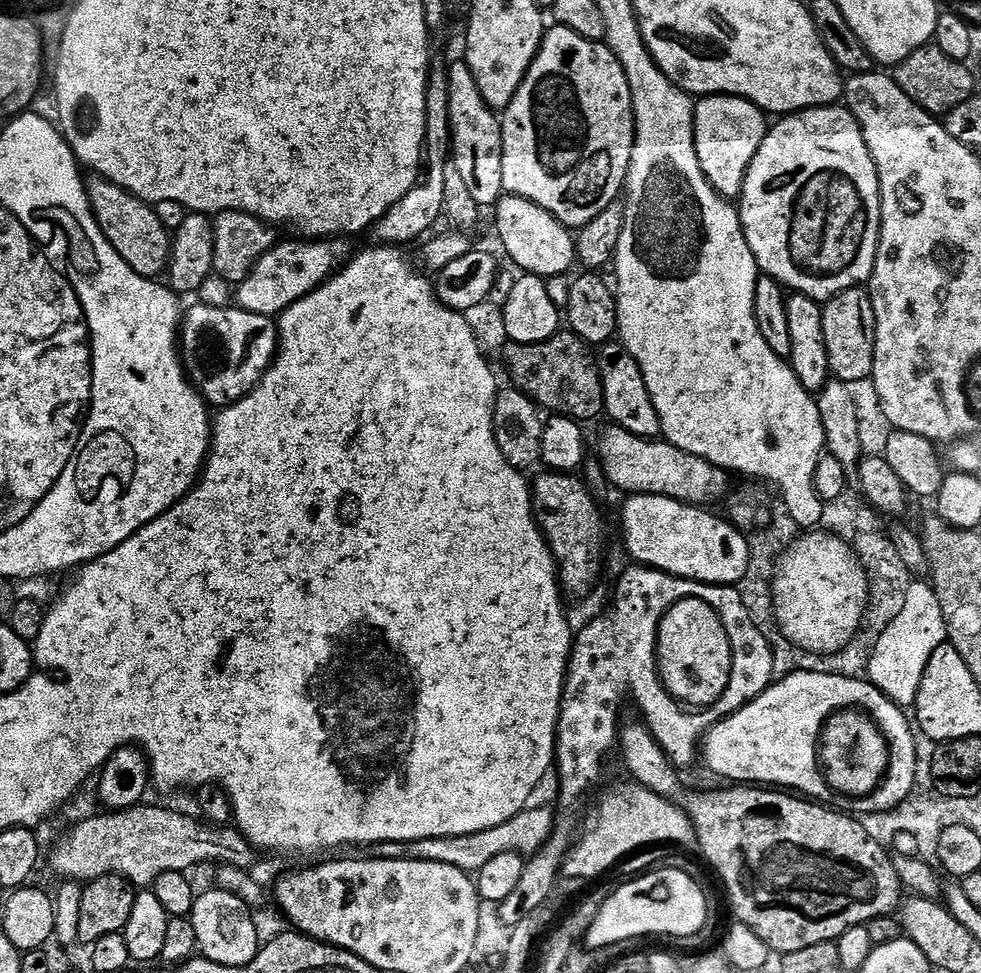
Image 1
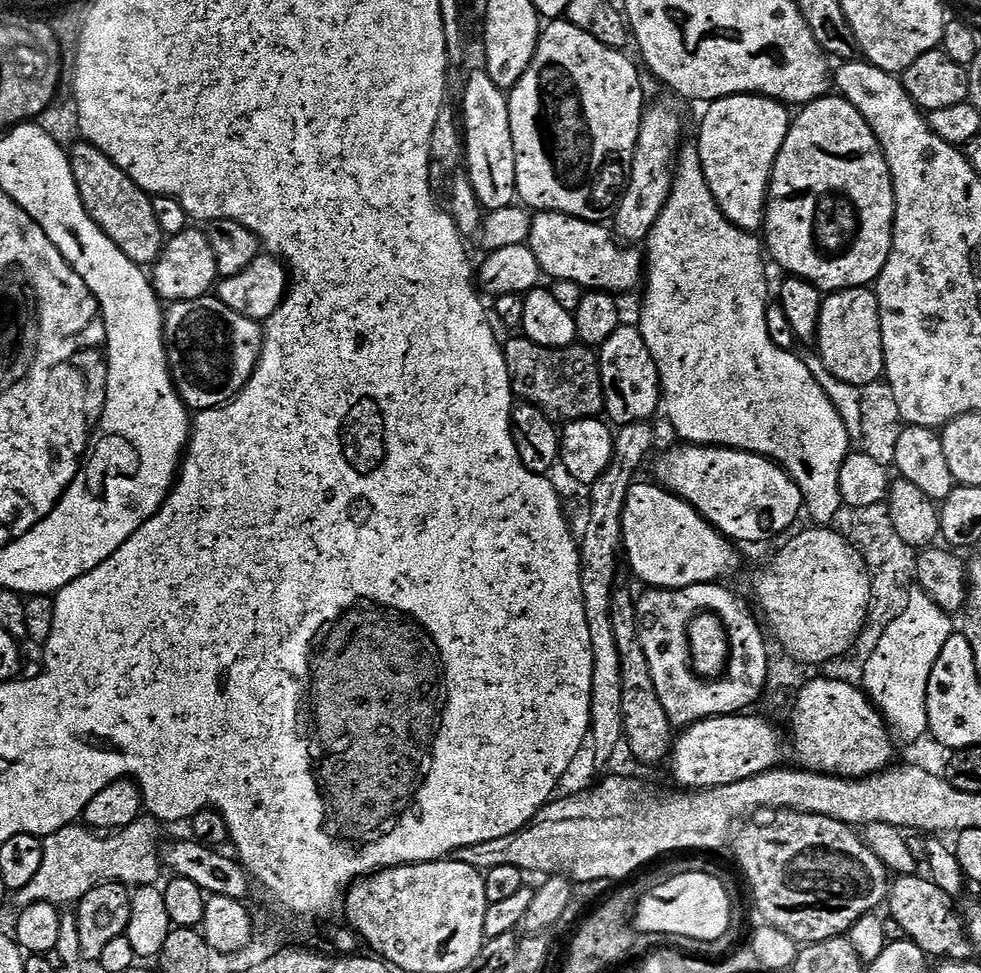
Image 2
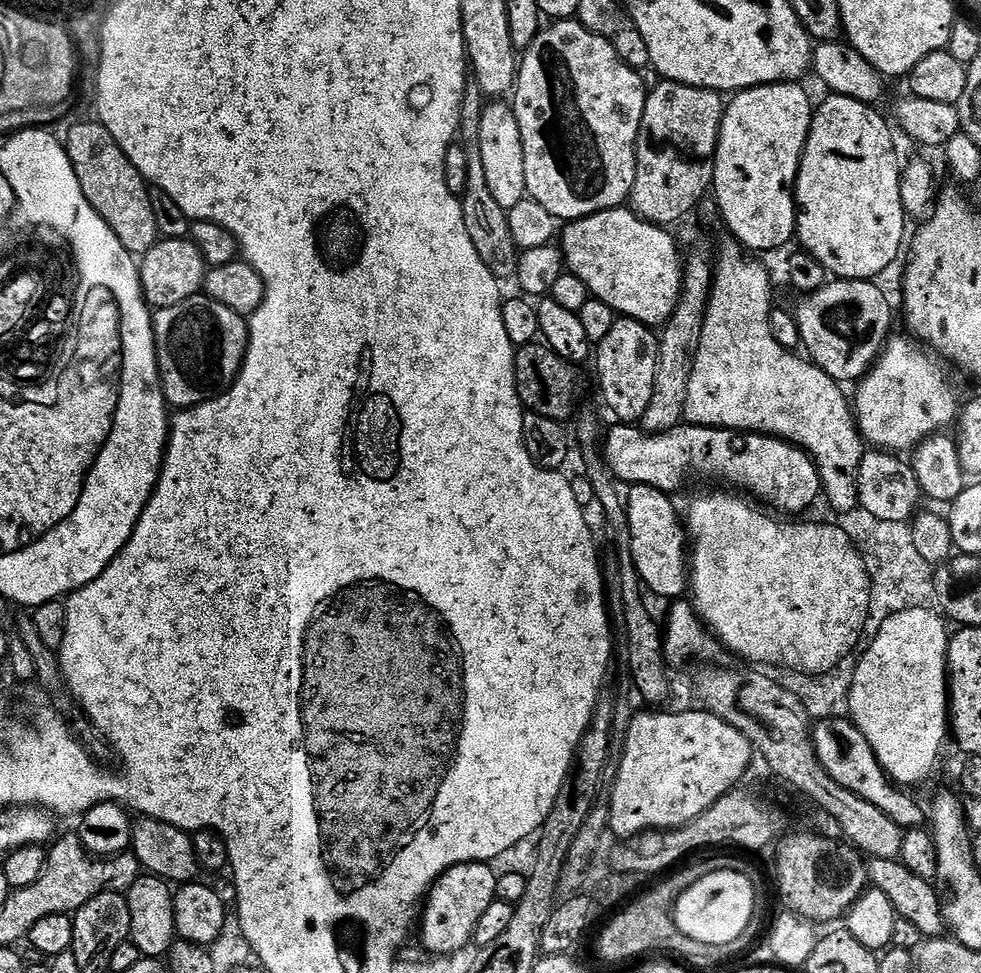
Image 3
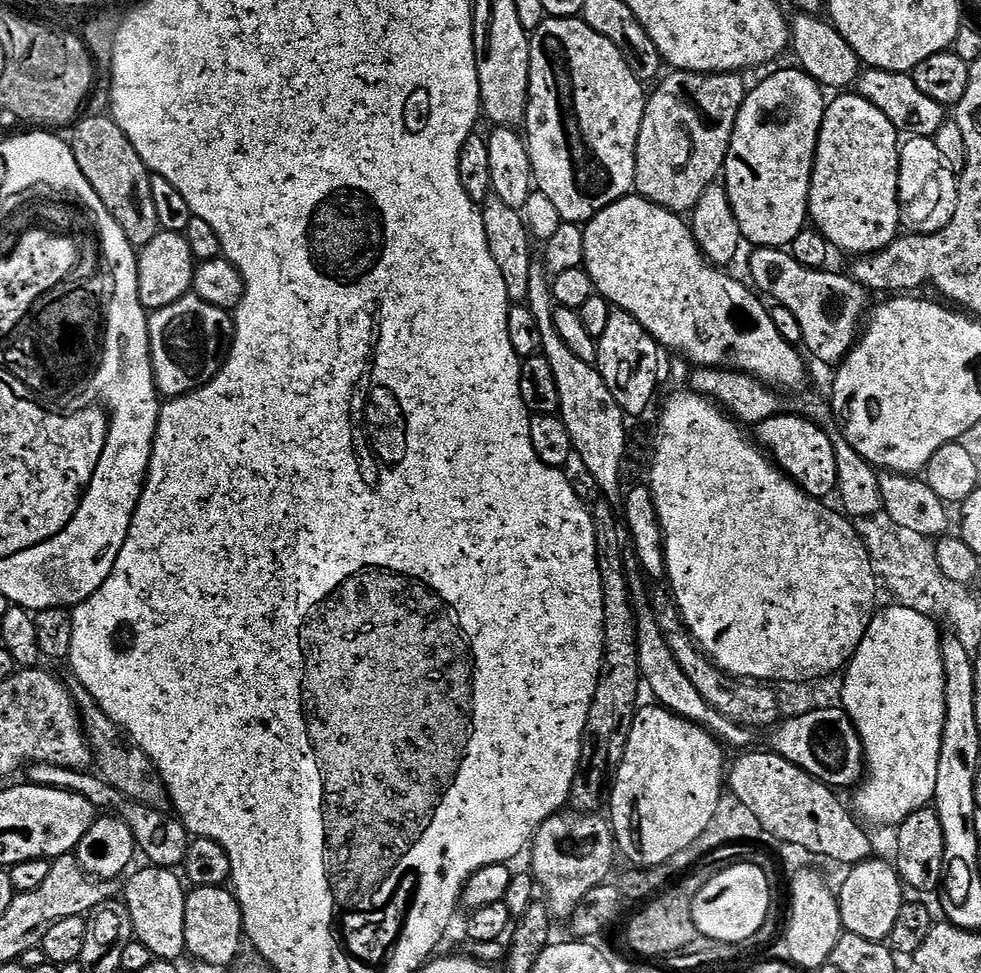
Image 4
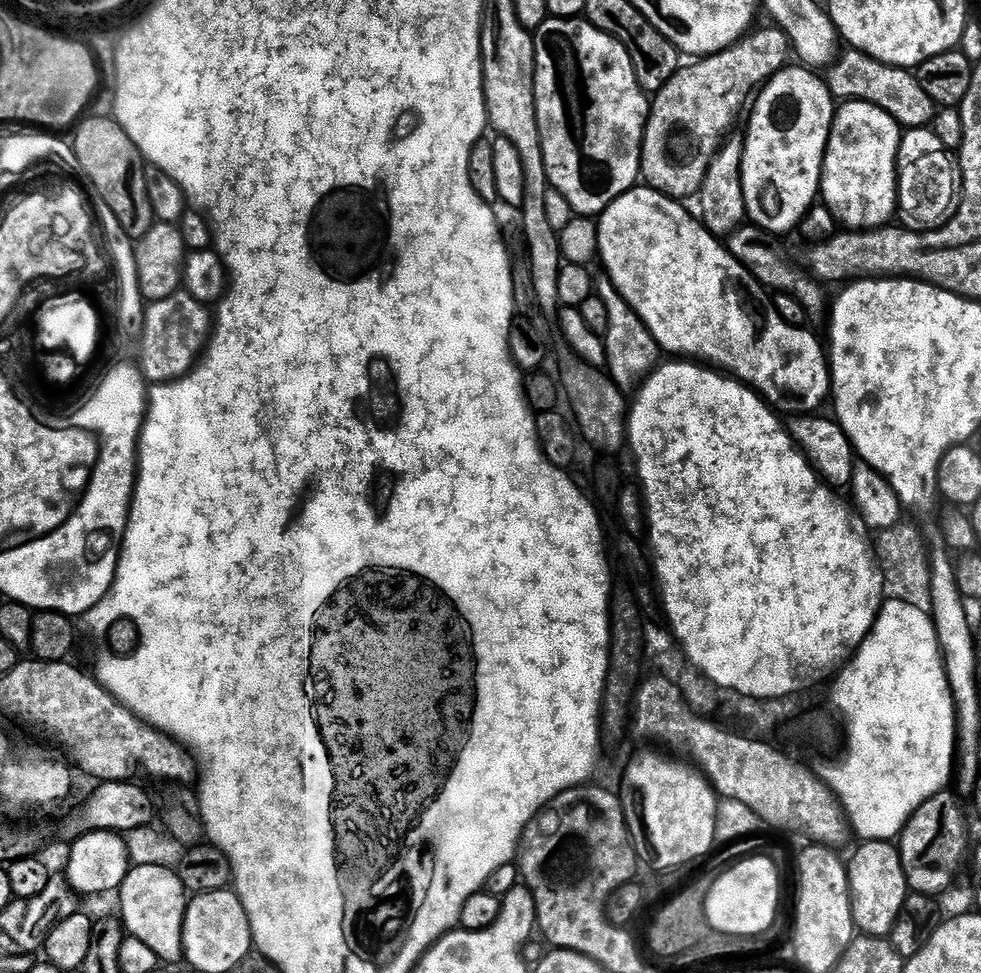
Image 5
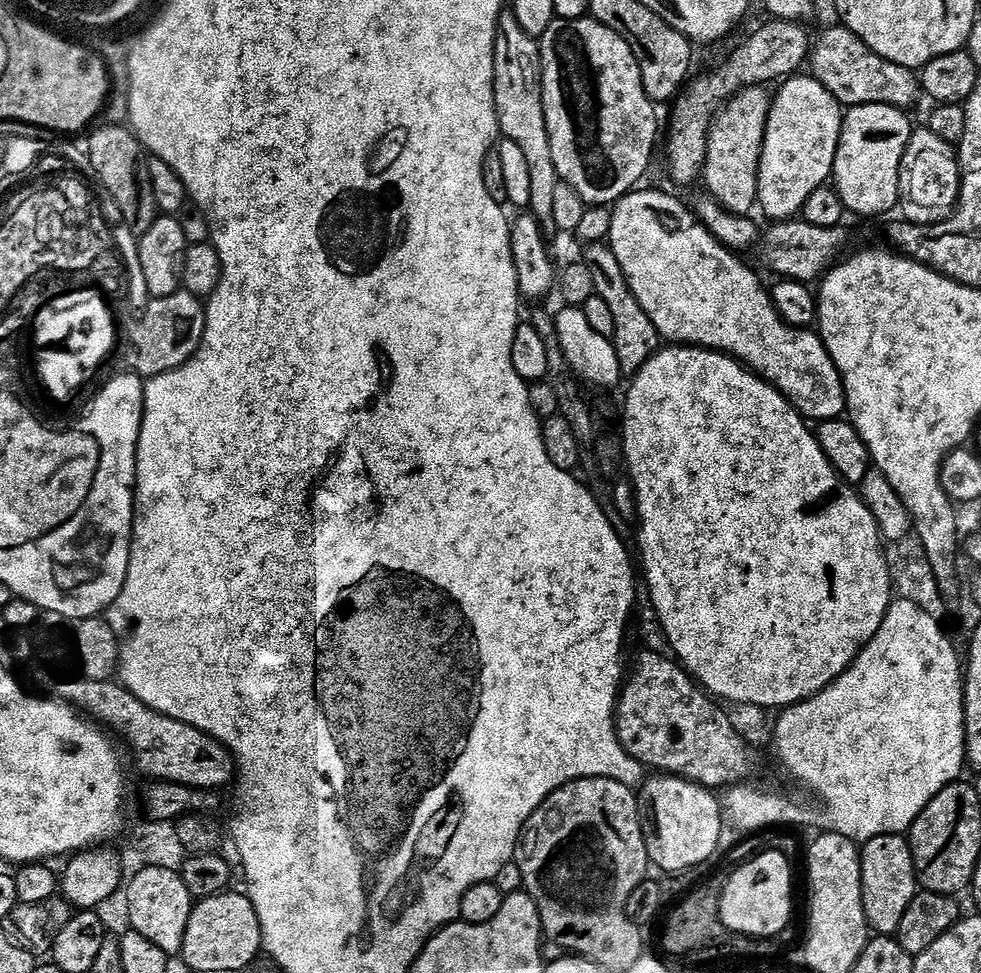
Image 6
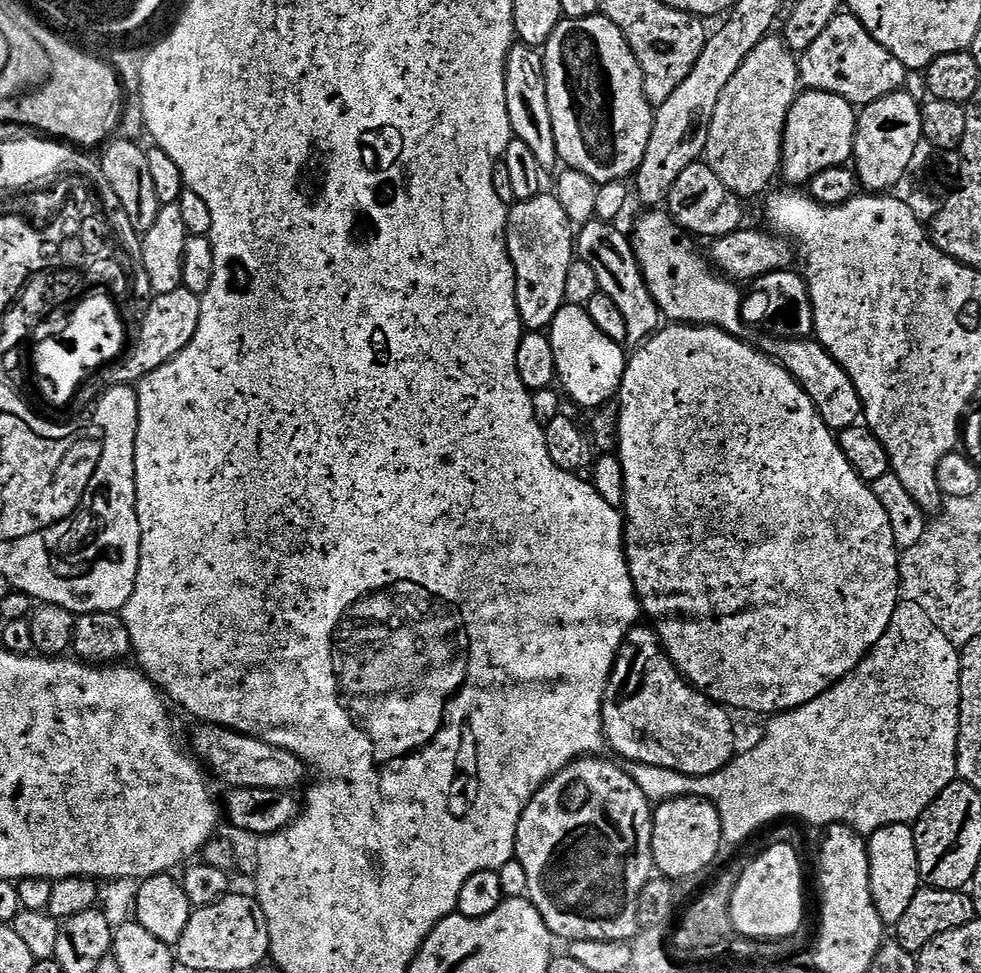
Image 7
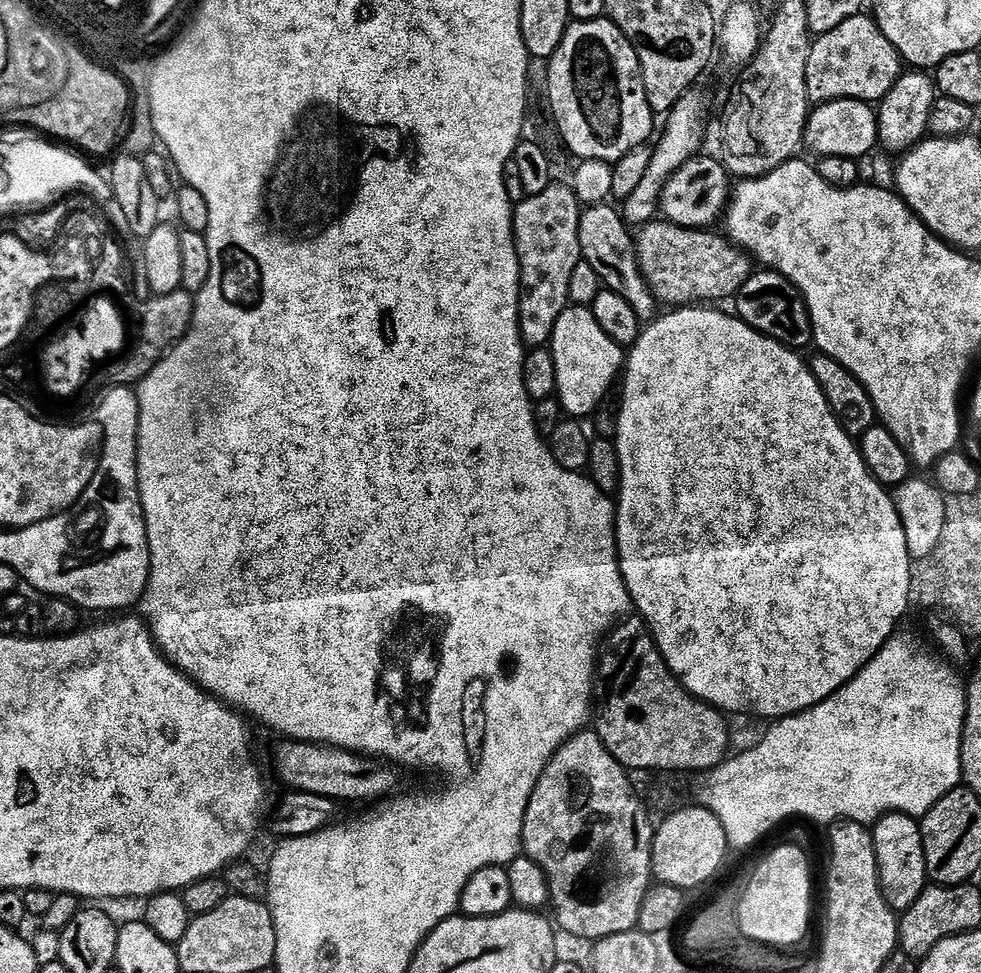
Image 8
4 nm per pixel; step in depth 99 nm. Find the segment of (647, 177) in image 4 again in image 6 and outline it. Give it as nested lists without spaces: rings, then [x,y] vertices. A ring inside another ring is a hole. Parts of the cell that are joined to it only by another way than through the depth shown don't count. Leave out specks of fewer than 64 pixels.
[[[775,18],[767,22],[717,72],[701,80],[693,79],[675,97],[671,105],[672,129],[668,132],[668,172],[674,183],[692,184],[701,179],[708,153],[708,129],[725,101],[749,86],[768,86],[771,80],[780,82],[791,78],[803,69],[800,68],[803,64],[805,67],[809,63],[814,40],[808,37],[803,23]]]

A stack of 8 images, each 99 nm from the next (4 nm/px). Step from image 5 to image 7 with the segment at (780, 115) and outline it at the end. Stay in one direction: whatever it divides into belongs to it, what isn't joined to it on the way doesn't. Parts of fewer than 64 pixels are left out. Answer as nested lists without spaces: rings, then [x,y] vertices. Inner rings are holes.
[[[815,90],[801,91],[788,115],[784,131],[784,158],[782,161],[782,176],[789,180],[789,185],[804,186],[813,180],[822,170],[839,168],[847,165],[853,159],[852,151],[856,141],[857,109],[846,98],[829,92]]]

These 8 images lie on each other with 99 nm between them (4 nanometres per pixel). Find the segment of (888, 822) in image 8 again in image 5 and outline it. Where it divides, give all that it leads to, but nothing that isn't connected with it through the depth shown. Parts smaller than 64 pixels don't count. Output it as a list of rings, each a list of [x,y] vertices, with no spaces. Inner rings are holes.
[[[866,840],[847,861],[848,881],[852,895],[852,913],[857,929],[865,936],[887,937],[896,925],[898,914],[910,895],[900,849],[886,840]]]

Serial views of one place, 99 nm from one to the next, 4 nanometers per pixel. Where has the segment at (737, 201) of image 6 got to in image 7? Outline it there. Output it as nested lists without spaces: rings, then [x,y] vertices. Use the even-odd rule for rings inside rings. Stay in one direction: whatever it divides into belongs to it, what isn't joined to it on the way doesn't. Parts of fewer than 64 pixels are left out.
[[[769,34],[762,42],[758,42],[758,46],[750,50],[746,62],[738,66],[738,74],[734,74],[734,78],[726,82],[726,90],[722,90],[722,95],[718,97],[718,107],[715,108],[714,118],[710,122],[710,134],[706,138],[703,159],[710,166],[710,170],[714,170],[718,178],[722,178],[722,186],[726,186],[735,196],[763,197],[773,187],[772,179],[778,176],[782,168],[784,131],[788,115],[801,91],[802,81],[797,53],[776,34]]]

